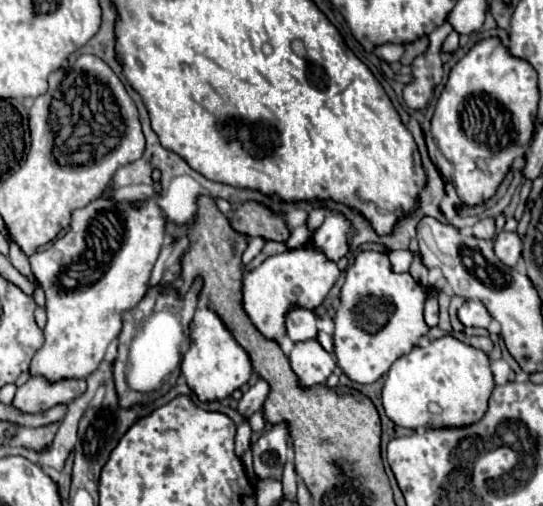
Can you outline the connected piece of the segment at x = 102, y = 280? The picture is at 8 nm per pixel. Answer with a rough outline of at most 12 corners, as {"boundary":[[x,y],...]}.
{"boundary":[[97,197],[29,257],[31,375],[93,373],[149,287],[167,217]]}

